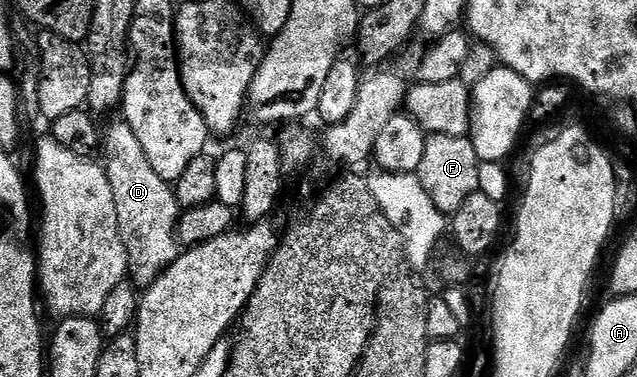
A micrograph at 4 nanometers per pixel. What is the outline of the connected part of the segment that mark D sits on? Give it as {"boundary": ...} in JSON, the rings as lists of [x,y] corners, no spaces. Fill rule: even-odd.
{"boundary":[[[123,120],[110,126],[103,136],[103,154],[108,182],[115,195],[117,227],[128,254],[130,279],[139,288],[148,288],[181,253],[177,222],[181,209],[169,183],[152,168],[143,144]]]}

